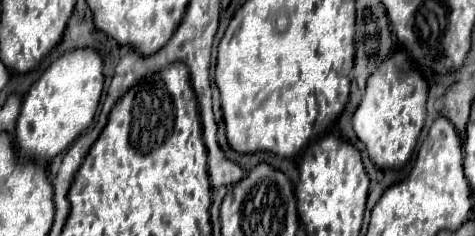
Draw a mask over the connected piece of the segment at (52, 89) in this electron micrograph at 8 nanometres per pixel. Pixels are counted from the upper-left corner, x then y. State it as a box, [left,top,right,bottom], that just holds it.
[18,49,104,161]

